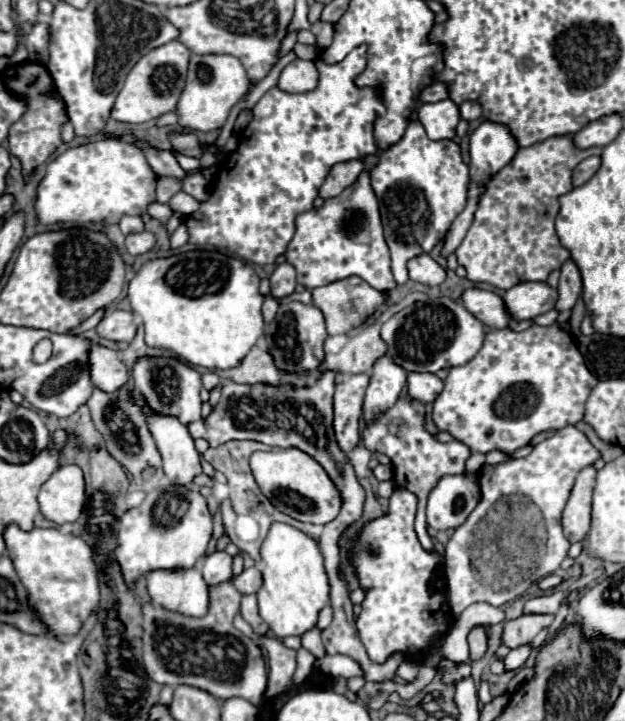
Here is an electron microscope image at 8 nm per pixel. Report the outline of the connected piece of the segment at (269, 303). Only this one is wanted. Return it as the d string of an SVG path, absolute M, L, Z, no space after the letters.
M269 295L267 299L265 299L265 303L263 303L263 317L265 317L265 323L269 325L271 321L273 321L273 317L275 317L275 313L277 313L277 301Z

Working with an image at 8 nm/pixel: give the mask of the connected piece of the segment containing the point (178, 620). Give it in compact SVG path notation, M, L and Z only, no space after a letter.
M243 555L233 559L233 577L225 583L217 583L209 587L209 611L203 617L185 617L181 613L169 611L161 605L145 603L143 605L143 667L149 679L161 685L193 685L209 691L217 699L225 701L229 697L243 697L253 705L263 701L263 693L267 689L267 671L261 649L241 631L233 627L233 615L237 615L241 607L241 593L235 589L233 579L243 571Z

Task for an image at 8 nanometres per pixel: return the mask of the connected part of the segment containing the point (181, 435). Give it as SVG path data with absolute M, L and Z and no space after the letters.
M131 391L131 401L133 401L133 405L137 405L137 407L143 411L143 415L145 415L147 427L149 427L149 431L151 431L155 443L157 443L157 449L159 449L159 453L161 453L161 457L163 457L163 471L165 471L165 475L167 475L175 485L185 485L185 487L189 487L189 485L191 485L191 479L201 473L201 455L199 455L197 449L195 449L195 443L193 443L193 437L189 435L189 429L187 429L177 417L173 417L173 415L163 415L163 413L153 411L137 391Z

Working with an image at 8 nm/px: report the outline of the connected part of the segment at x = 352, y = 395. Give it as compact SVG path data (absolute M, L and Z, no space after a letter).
M365 373L353 375L335 385L333 429L337 445L343 453L349 453L359 445L359 421L363 415L363 395L367 385L369 377Z

